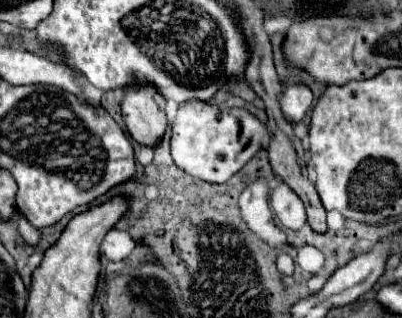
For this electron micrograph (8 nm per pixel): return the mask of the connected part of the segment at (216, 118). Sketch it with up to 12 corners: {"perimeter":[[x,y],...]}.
{"perimeter":[[181,104],[173,160],[227,182],[271,140],[245,108]]}

